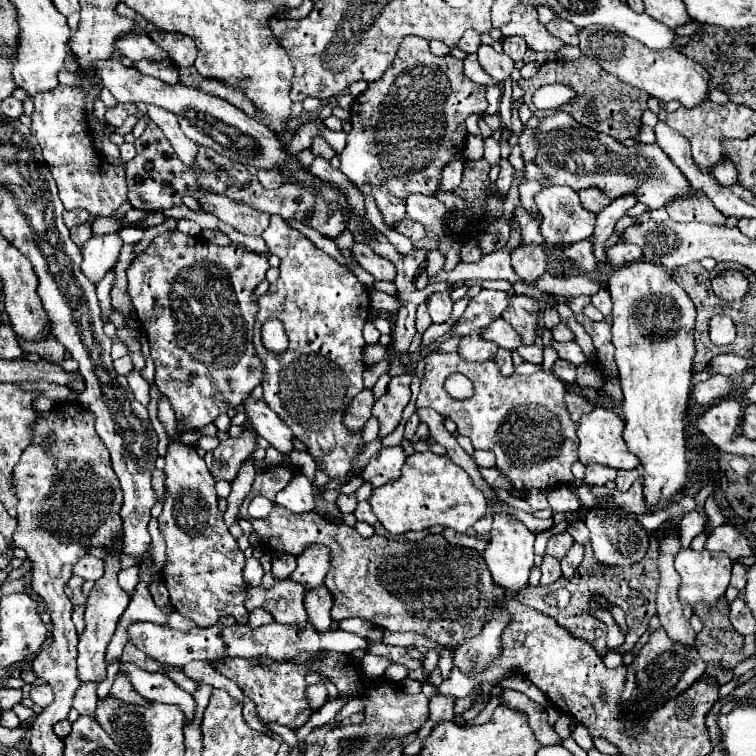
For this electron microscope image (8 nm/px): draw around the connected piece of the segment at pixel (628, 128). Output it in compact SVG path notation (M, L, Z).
M582 55L576 61L564 61L564 59L546 61L534 77L520 79L518 85L524 89L524 103L530 107L532 113L538 111L532 103L534 91L542 85L548 85L548 83L562 83L562 85L574 89L574 99L566 105L566 111L578 123L594 129L596 133L606 133L606 135L614 137L616 141L632 139L634 143L640 143L638 135L640 135L642 113L646 109L648 95L644 95L644 91L640 91L636 87L628 87L626 83L620 83L618 79L612 79L612 75L608 75L604 69L600 69L596 59L590 59L590 57Z

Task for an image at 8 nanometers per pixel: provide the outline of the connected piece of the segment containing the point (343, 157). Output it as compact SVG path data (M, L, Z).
M410 35L410 37L406 37L406 39L400 43L400 51L398 51L398 55L396 55L392 67L390 67L378 81L372 81L372 83L368 85L366 93L362 93L362 95L358 95L358 97L354 99L354 103L352 103L352 107L350 107L352 131L348 133L346 147L338 153L338 159L340 159L340 163L342 163L342 165L340 165L340 171L342 171L362 193L374 197L374 201L376 201L380 213L384 215L384 223L386 223L388 227L392 227L396 221L400 221L400 219L404 217L404 213L406 213L406 197L408 197L410 193L416 193L416 191L420 191L420 193L436 193L436 191L438 191L442 167L444 167L450 159L458 157L460 151L462 151L460 145L464 145L464 139L466 139L466 125L464 125L466 117L472 115L472 113L482 113L482 111L486 111L486 107L488 107L488 101L486 101L486 87L484 87L484 85L472 83L472 81L462 73L462 61L460 61L460 59L456 59L456 57L452 57L452 55L438 57L438 55L434 55L434 53L430 51L426 39L422 39L422 37L412 37L412 35Z

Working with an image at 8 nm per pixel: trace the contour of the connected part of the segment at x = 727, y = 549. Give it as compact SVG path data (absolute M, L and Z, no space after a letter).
M732 525L716 527L708 535L704 549L706 551L724 551L732 561L736 561L738 557L750 557L752 555L752 547L750 547L748 537Z

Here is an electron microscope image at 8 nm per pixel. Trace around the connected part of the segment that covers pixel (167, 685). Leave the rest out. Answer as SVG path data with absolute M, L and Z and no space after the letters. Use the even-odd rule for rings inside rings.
M120 661L120 669L118 671L124 677L130 679L134 691L140 693L144 699L178 705L184 711L186 719L192 717L192 711L196 707L192 695L186 693L184 689L180 689L168 675L150 673L150 671L144 671L144 669L136 667L134 663L124 663L124 661Z

